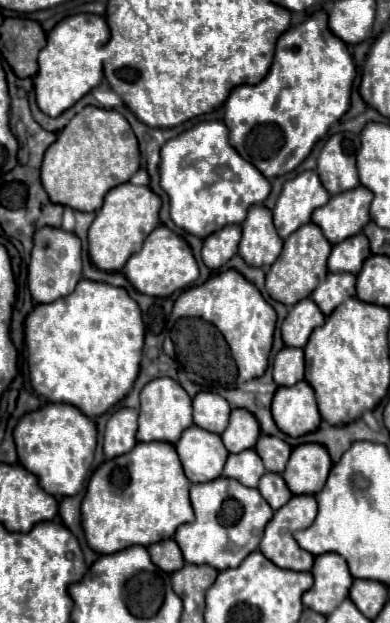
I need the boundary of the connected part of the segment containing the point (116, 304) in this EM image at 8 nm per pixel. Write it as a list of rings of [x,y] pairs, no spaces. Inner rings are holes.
[[[82,278],[68,298],[34,306],[24,322],[24,340],[28,348],[28,368],[34,390],[48,402],[66,402],[82,410],[88,418],[96,418],[108,412],[130,392],[142,360],[144,324],[138,304],[124,288]]]

